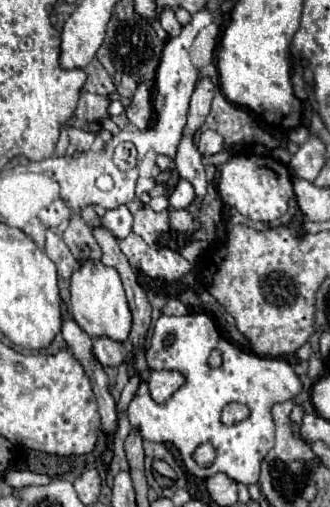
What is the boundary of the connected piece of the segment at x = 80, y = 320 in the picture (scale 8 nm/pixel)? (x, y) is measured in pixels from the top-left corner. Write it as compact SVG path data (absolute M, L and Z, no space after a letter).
M89 260L71 276L71 314L75 322L91 336L107 336L117 342L125 342L131 330L131 310L119 280L117 270L105 266L101 260Z

